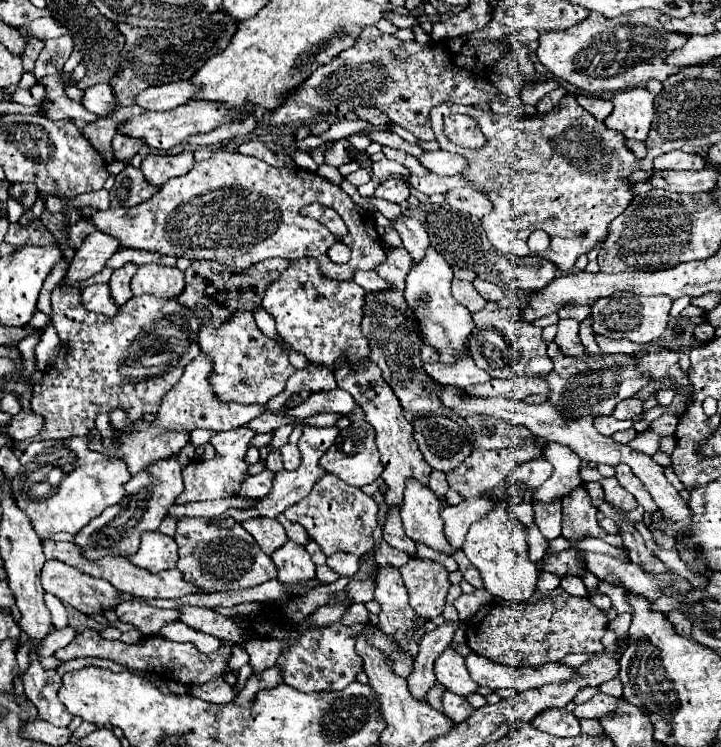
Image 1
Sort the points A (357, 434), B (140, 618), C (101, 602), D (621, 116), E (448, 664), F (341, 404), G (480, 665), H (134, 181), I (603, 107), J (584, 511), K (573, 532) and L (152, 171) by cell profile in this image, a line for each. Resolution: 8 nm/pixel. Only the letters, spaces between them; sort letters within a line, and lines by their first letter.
A
B
C
D
E
F
G
H
I
J K
L

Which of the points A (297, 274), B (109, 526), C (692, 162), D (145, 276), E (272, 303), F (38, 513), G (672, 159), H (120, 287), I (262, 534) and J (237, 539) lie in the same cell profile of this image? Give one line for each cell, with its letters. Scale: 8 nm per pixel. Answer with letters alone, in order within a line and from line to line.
A E
B
C G
D
F
H
I
J

